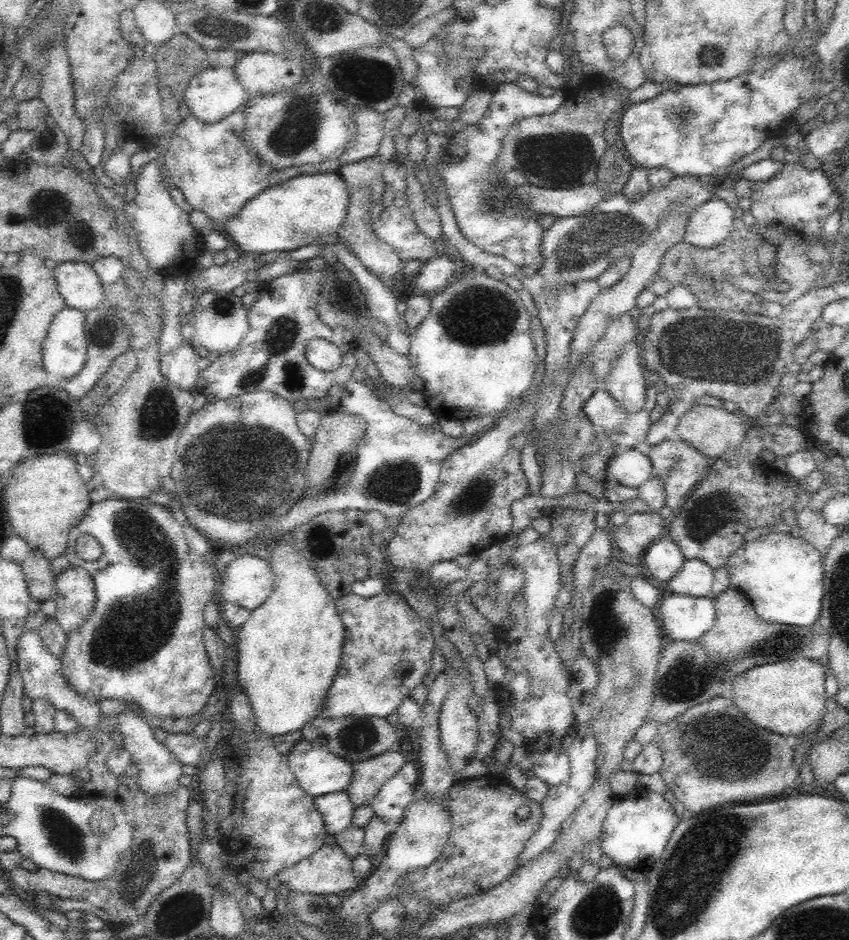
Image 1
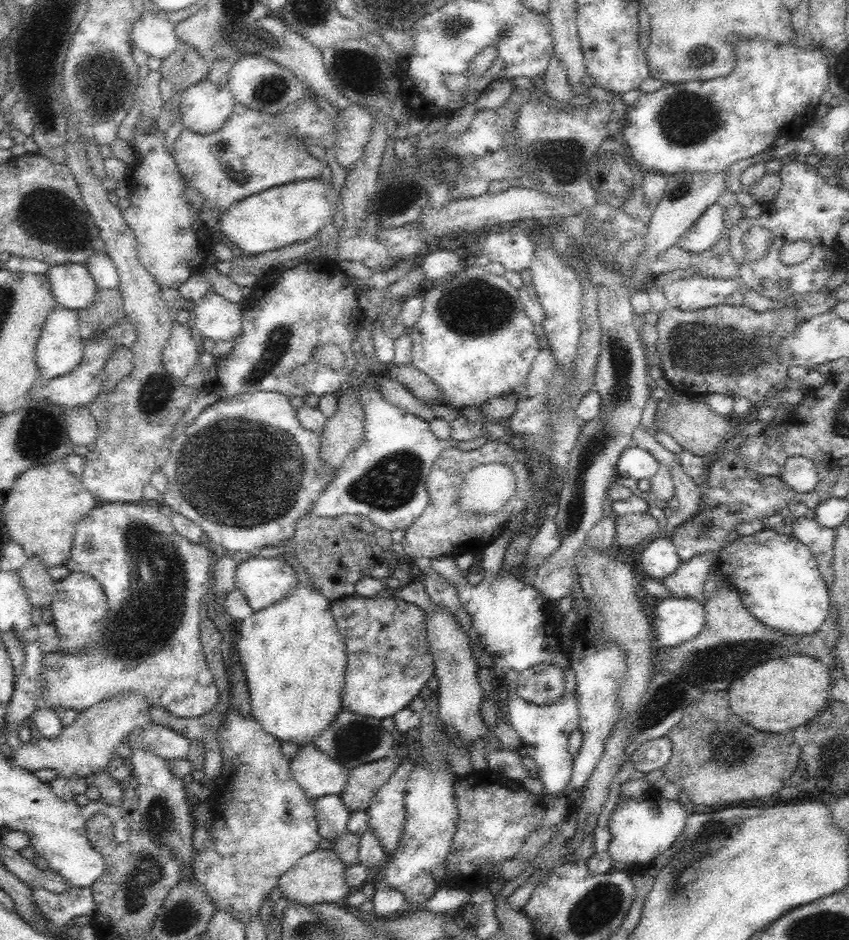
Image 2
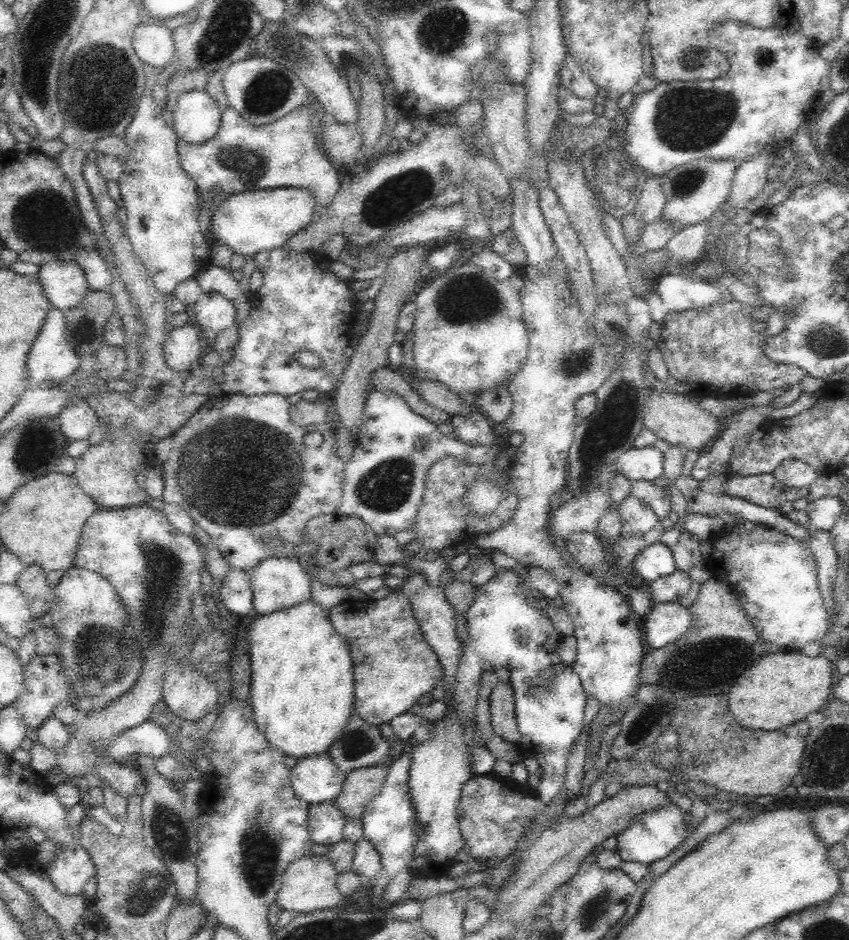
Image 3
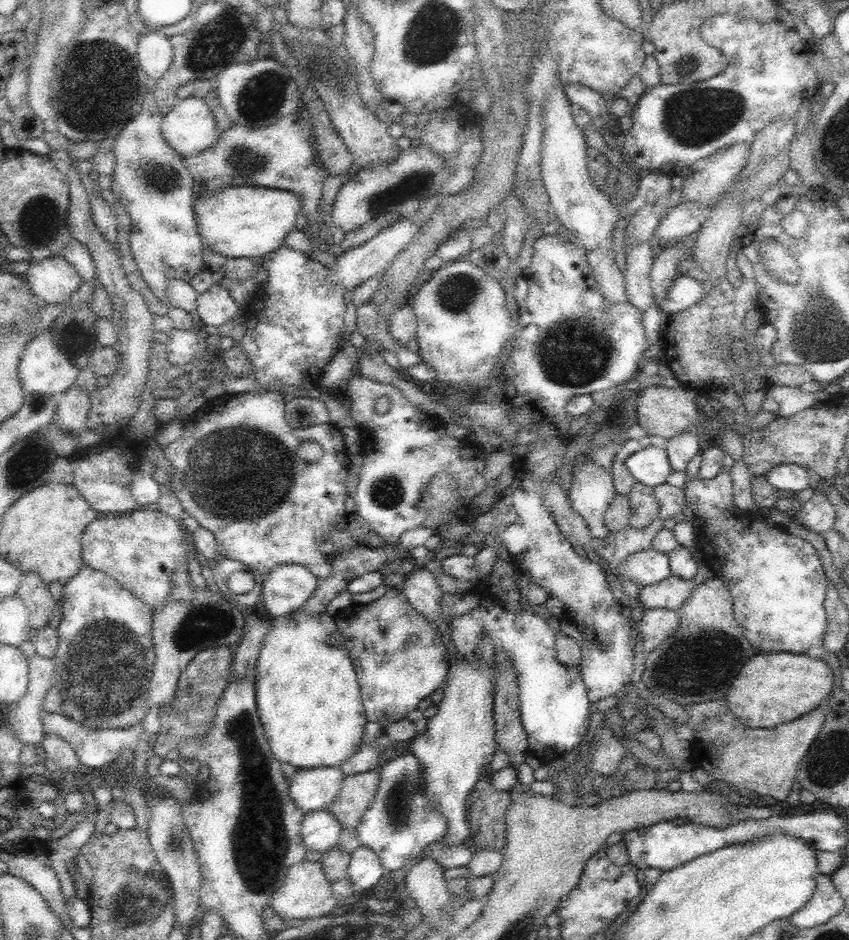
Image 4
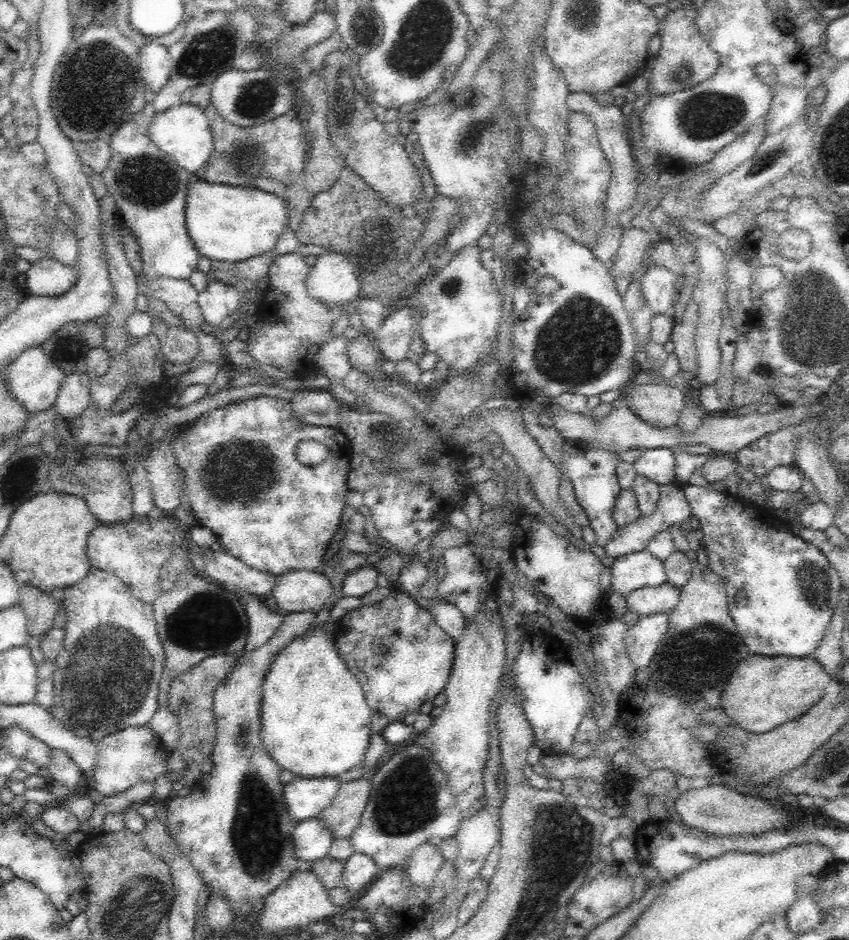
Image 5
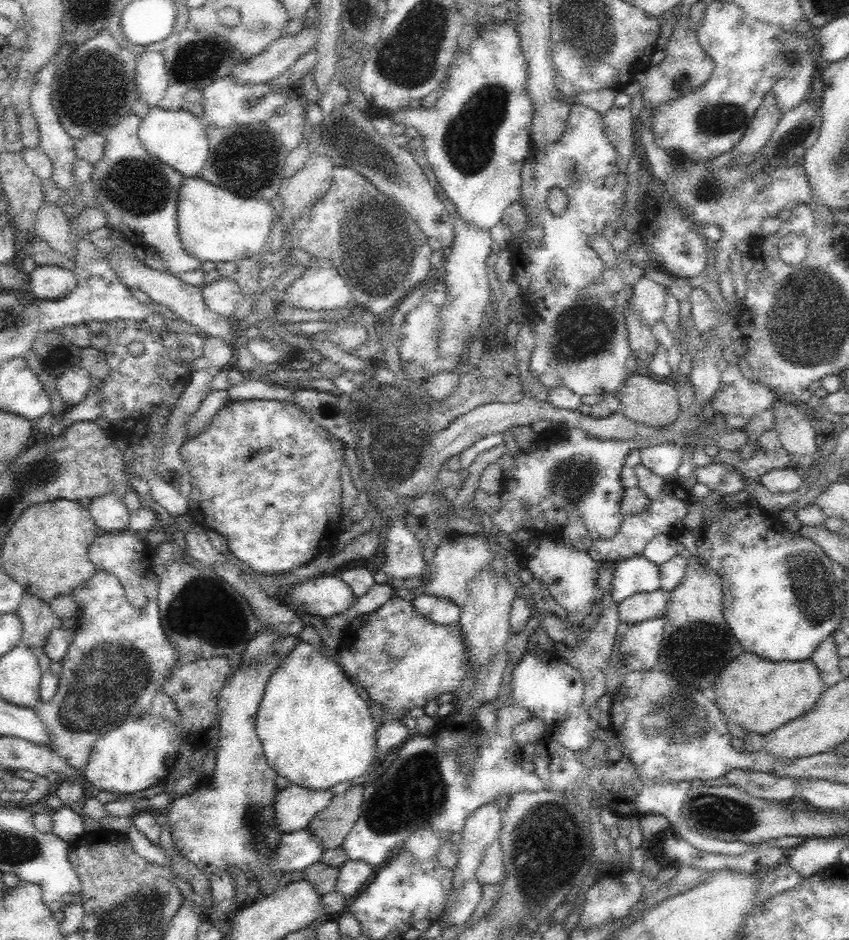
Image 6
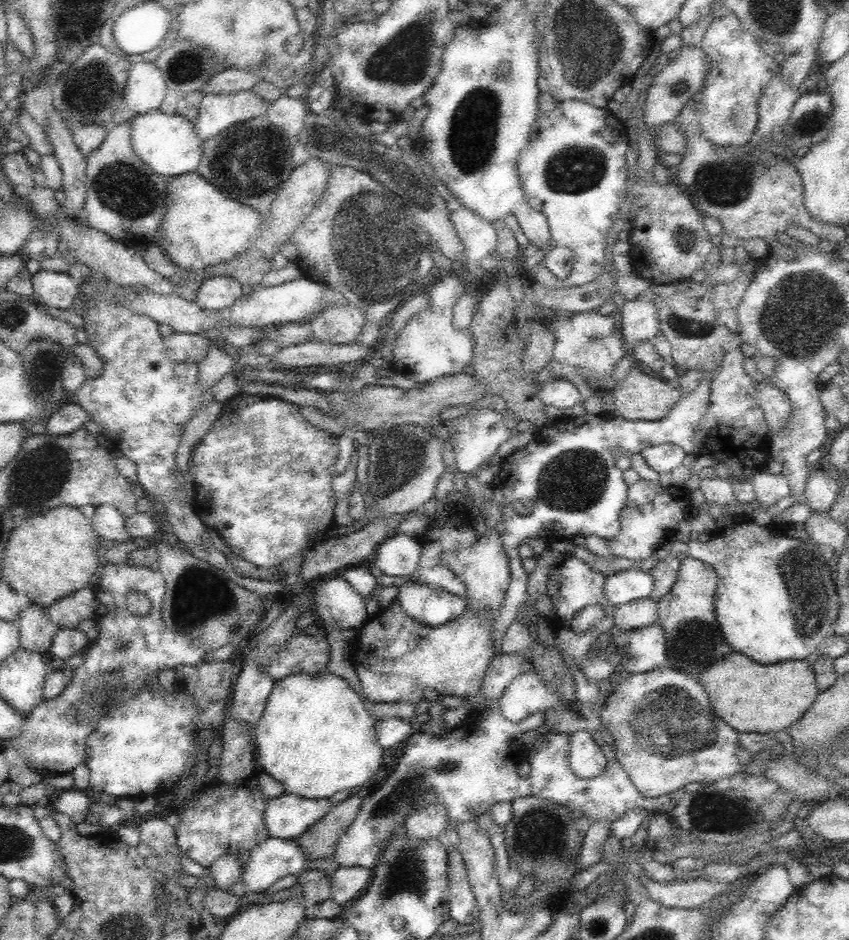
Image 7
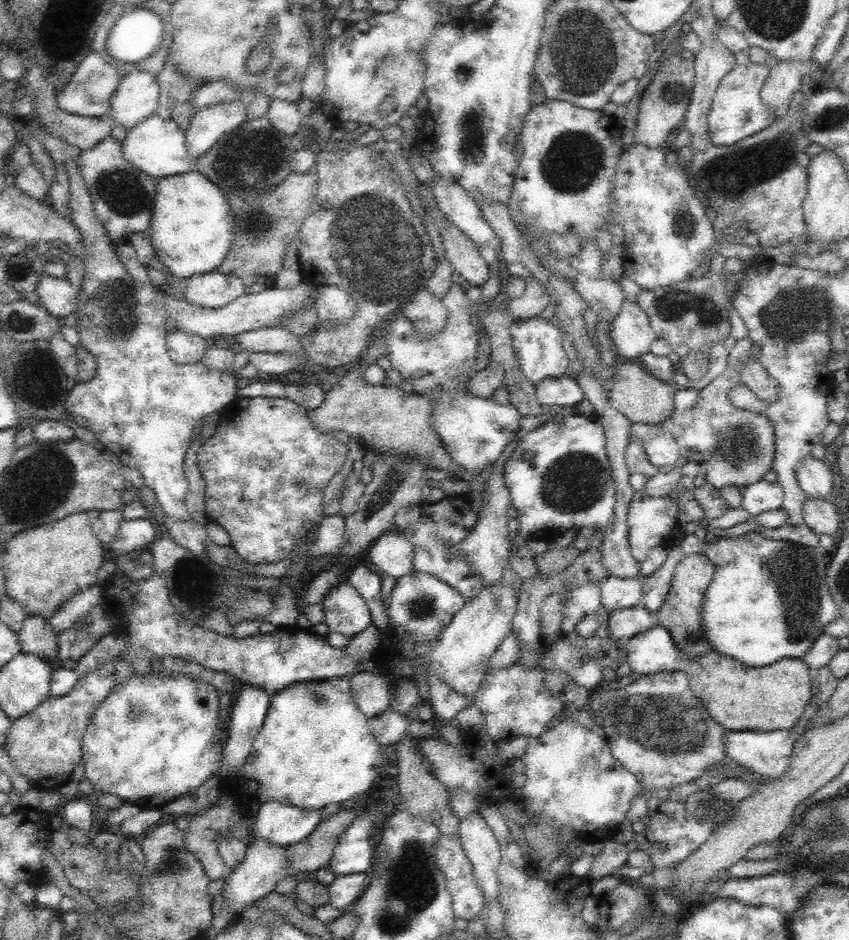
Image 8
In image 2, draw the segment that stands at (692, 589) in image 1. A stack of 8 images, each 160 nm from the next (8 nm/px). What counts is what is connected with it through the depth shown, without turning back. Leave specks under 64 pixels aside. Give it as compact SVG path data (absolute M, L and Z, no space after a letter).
M712 553L697 554L688 562L681 561L678 568L670 576L663 578L662 583L670 590L672 597L704 602L705 596L702 594L702 587L711 566L714 564Z

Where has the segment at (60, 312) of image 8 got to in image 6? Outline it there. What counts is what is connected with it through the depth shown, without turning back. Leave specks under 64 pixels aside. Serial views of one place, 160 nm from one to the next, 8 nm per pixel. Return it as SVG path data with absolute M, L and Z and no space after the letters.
M37 266L29 274L29 289L39 300L51 301L68 296L76 288L73 270L63 266Z

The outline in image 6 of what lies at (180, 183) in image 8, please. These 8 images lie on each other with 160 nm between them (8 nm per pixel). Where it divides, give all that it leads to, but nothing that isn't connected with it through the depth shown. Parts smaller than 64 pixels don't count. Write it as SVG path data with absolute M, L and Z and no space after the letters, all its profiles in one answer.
M184 178L177 202L179 237L184 250L202 262L234 262L267 249L273 220L278 216L265 198L240 198L202 178Z

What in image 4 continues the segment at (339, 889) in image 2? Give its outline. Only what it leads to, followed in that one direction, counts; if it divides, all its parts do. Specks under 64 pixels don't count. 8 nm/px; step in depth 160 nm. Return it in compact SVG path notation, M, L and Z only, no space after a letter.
M304 860L293 865L288 870L282 886L276 889L270 897L270 906L283 920L290 918L310 920L326 916L334 910L336 903L337 900L331 889L331 882L327 879L324 867L322 867L322 862L320 861L311 862Z

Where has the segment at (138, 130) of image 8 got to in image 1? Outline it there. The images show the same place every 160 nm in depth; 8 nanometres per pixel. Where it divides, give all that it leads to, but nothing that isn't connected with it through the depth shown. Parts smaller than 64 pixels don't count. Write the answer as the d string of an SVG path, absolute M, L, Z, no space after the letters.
M210 66L206 70L200 70L196 76L192 77L183 94L183 101L188 105L192 116L199 118L202 122L218 122L242 105L246 107L250 100L251 96L244 85L240 84L233 66L232 68Z

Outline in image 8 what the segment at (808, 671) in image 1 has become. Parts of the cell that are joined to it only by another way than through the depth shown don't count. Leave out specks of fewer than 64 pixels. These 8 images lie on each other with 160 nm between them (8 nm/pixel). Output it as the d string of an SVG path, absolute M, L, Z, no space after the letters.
M716 651L686 666L689 685L710 716L726 730L785 731L796 726L807 705L813 703L808 665L799 658L781 658L772 666L750 668Z

